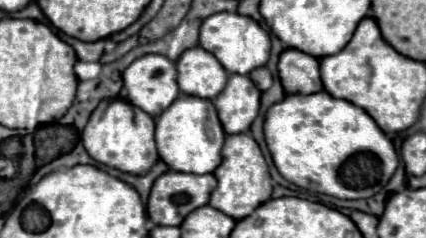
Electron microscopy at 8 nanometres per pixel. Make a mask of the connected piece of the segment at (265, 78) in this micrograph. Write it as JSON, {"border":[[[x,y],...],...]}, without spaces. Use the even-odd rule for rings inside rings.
{"border":[[[267,67],[253,69],[249,73],[249,77],[251,77],[251,81],[255,81],[255,85],[259,85],[259,91],[267,91],[271,87],[271,83],[273,83],[273,77],[271,77],[271,73],[269,73]]]}

